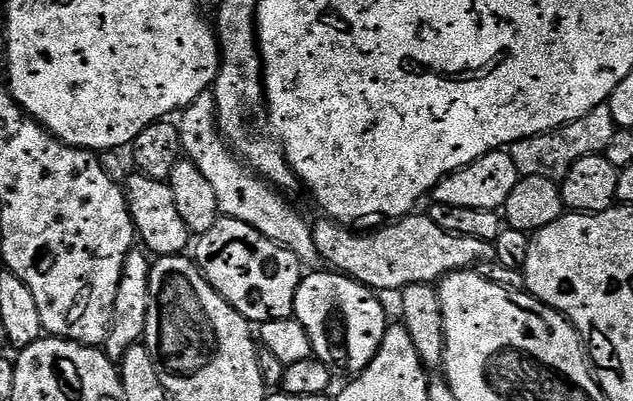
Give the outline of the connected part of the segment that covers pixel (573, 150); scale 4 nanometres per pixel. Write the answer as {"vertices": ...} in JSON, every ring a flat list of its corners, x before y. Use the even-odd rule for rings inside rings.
{"vertices":[[606,103,587,111,587,115,566,125,561,125,557,129,539,135,531,135,527,139,519,139,508,145,507,151,522,177,551,179,559,183,565,178,567,171,571,171,571,167,575,167,575,163,579,163,579,159,592,153,604,154,611,139,615,139,617,130,615,115,611,115,611,107]]}

